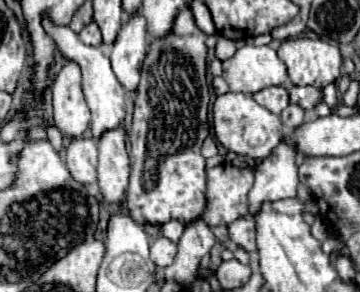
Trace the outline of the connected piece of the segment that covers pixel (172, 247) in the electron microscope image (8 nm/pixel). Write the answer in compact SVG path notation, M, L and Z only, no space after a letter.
M164 236L156 238L150 244L150 258L156 262L156 266L170 266L176 256L176 244Z

